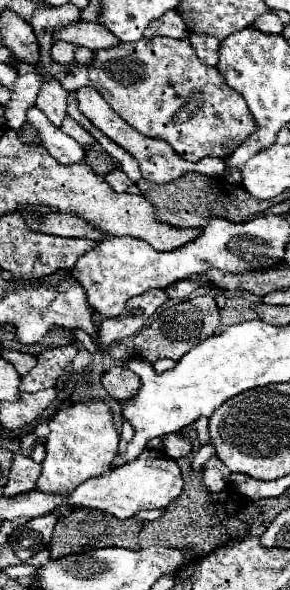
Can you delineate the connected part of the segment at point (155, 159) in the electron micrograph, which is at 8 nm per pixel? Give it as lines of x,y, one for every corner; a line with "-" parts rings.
81,87
77,89
77,105
79,105
79,111
97,127
101,129
111,141
115,141
119,147
123,147
125,151
129,151
137,161
139,161
139,167
141,167
141,173
145,179
153,181
153,183
169,183
169,181
175,181
179,179
181,175
189,173
189,171
195,171
195,173
203,173
203,175
223,175
225,171
225,159
221,157
203,157
201,161
195,161
195,163
189,163
185,159
181,159
173,147
167,143
167,141
161,141
161,139
151,139
151,137
145,137
141,135
139,131
135,131
129,123
125,123
101,97
101,93
93,87

